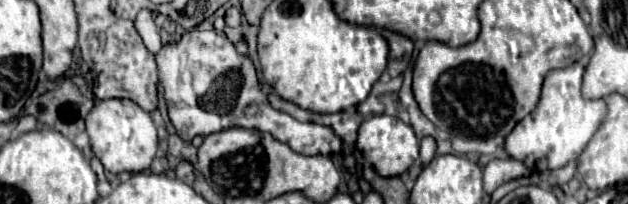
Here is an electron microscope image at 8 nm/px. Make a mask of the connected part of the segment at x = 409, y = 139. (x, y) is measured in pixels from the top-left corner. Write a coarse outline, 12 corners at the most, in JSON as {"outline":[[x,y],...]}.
{"outline":[[373,115],[357,149],[381,177],[399,177],[419,157],[413,127]]}

